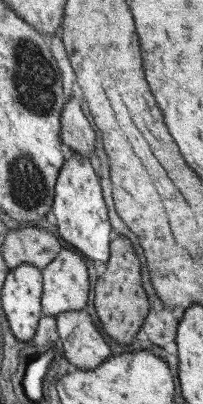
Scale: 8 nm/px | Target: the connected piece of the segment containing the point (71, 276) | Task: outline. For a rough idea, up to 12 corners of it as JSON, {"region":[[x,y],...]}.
{"region":[[60,248],[41,269],[41,315],[88,301],[80,255]]}

